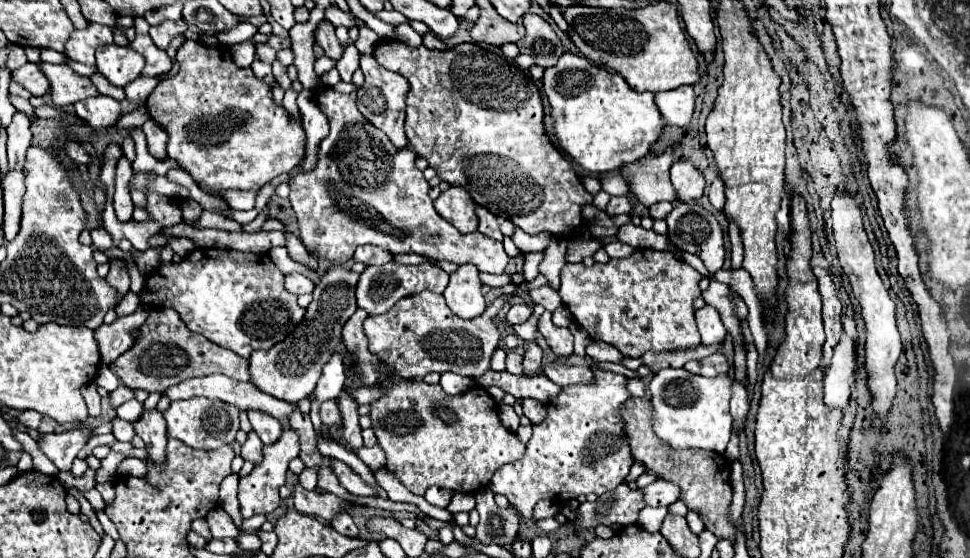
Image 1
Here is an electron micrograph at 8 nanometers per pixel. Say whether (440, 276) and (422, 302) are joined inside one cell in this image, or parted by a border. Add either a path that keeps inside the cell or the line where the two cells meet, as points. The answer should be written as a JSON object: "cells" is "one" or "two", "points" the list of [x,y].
{"cells":"two","points":[[368,316],[387,313],[401,299],[426,290],[443,294]]}

